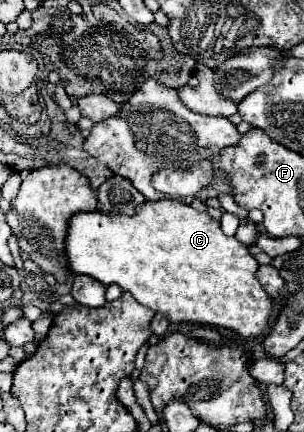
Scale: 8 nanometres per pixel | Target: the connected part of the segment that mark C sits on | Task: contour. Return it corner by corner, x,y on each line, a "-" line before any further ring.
179,200
147,202
133,216
107,212
77,212
69,218
65,236
67,268
71,274
85,274
99,280
103,286
117,284
133,294
139,304
163,314
169,322
211,324
239,332
245,338
259,336
271,314
271,300
255,278
257,262
247,246
235,236
225,236
221,224
207,212
197,212

